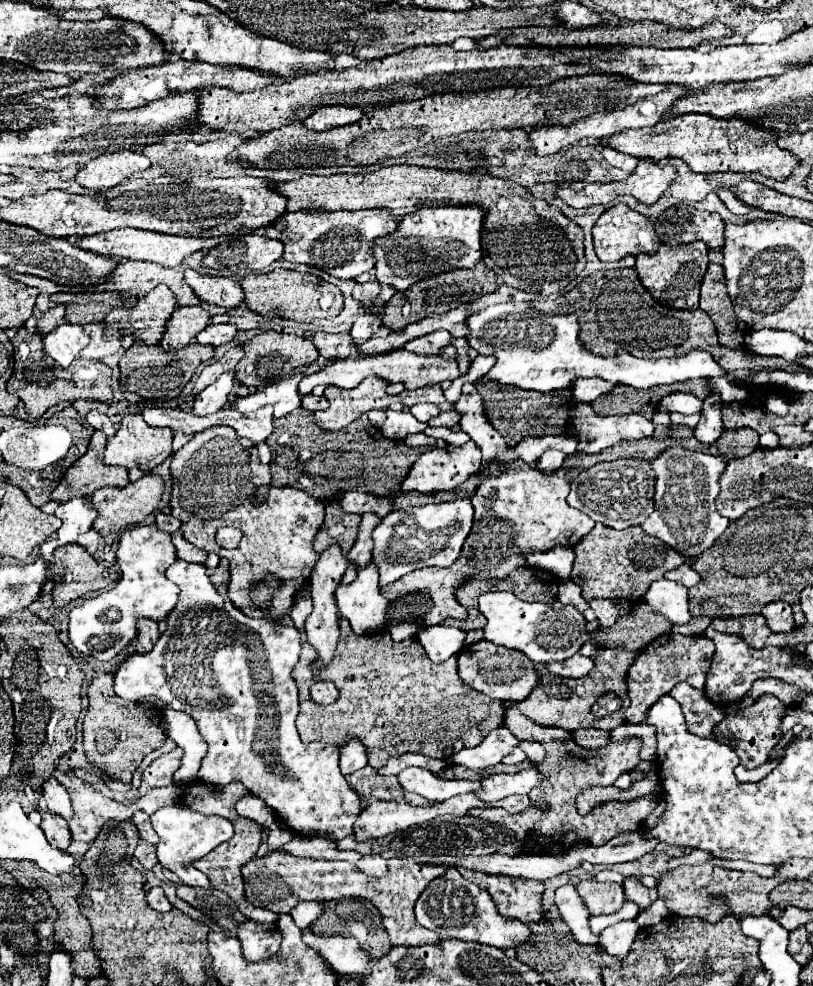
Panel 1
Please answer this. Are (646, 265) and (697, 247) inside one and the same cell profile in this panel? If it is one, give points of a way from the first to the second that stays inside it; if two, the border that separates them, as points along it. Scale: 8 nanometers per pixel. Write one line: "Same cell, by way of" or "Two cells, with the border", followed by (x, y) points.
Same cell, by way of (691, 248)

